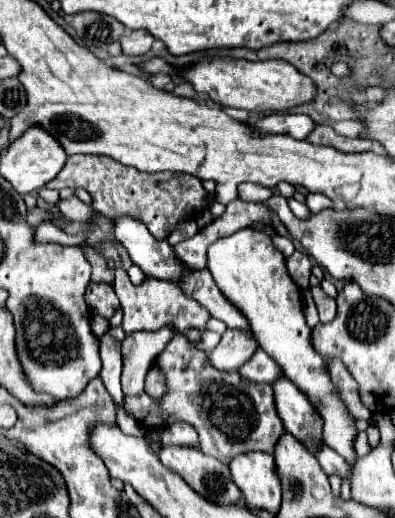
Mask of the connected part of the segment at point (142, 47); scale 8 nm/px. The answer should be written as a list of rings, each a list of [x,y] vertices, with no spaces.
[[[134,30],[126,36],[120,38],[120,46],[122,46],[122,54],[126,56],[142,56],[150,50],[154,42],[154,36],[148,30]]]

